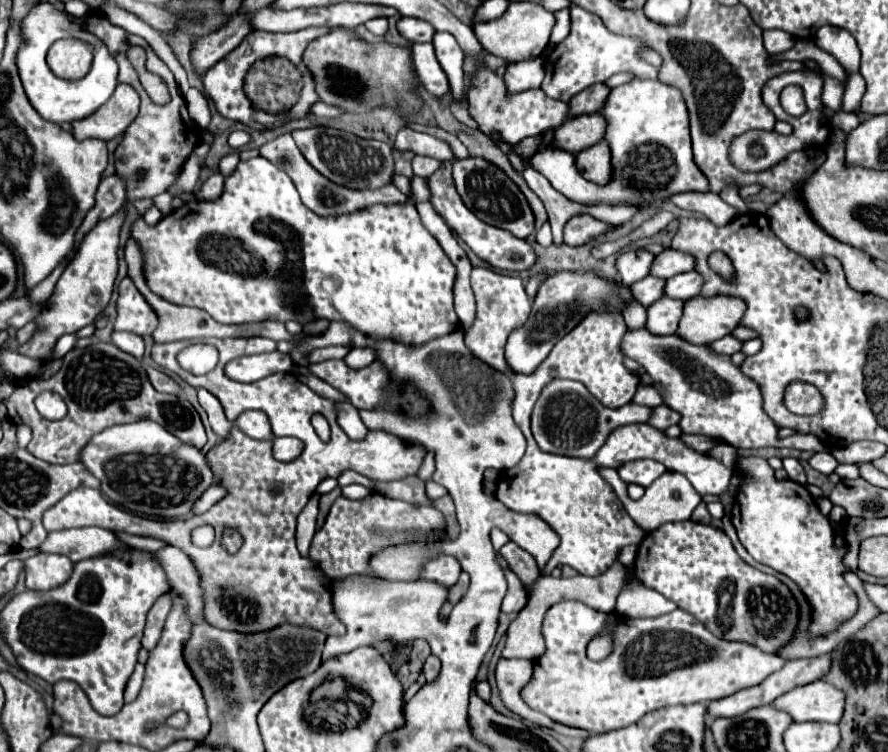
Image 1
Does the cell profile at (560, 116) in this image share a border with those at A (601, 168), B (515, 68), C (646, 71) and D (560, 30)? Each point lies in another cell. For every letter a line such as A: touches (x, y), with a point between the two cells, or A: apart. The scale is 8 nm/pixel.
A: apart
B: touches (516, 91)
C: touches (551, 97)
D: apart

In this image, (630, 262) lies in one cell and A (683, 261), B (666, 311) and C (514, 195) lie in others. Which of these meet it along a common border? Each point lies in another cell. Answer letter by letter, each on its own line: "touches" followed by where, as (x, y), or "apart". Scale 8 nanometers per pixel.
A: touches (651, 264)
B: apart
C: apart

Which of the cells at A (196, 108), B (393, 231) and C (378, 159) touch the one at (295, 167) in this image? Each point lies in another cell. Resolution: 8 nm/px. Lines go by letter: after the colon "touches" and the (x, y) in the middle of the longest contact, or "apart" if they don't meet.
A: apart
B: touches (311, 209)
C: touches (326, 177)

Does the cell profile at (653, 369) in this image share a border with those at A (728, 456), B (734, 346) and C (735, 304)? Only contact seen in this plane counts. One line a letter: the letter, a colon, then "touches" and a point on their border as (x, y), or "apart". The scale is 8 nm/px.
A: touches (728, 444)
B: touches (718, 352)
C: touches (690, 341)

